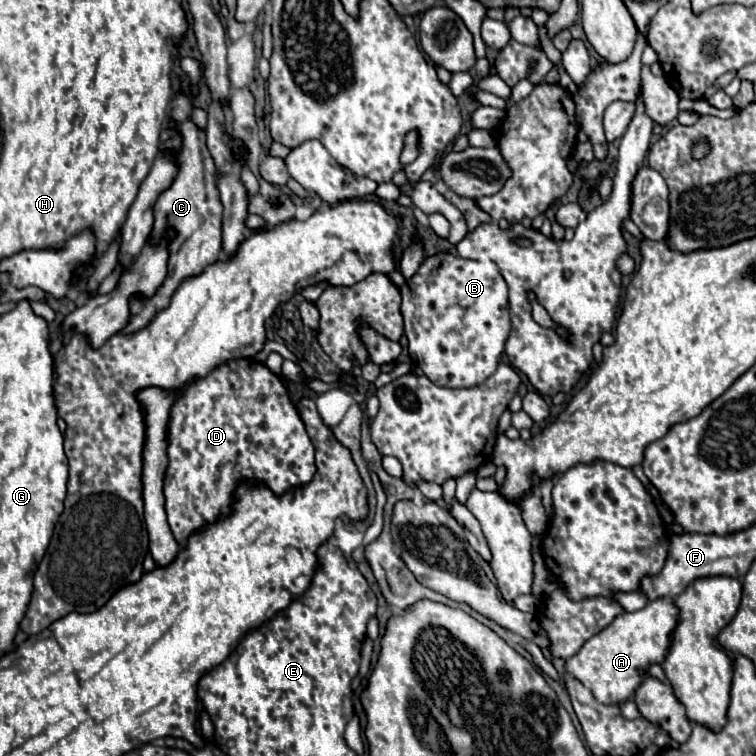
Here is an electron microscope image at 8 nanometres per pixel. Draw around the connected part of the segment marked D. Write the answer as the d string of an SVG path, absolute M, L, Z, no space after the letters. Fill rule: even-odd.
M250 358L224 362L216 366L208 376L192 382L186 388L186 392L172 408L168 442L170 462L164 478L166 512L172 534L182 548L192 532L200 530L208 522L216 522L218 518L228 516L234 500L234 490L240 480L264 480L272 492L284 494L288 488L312 480L316 472L314 446L306 434L304 422L288 398L284 384L266 368L266 364Z

